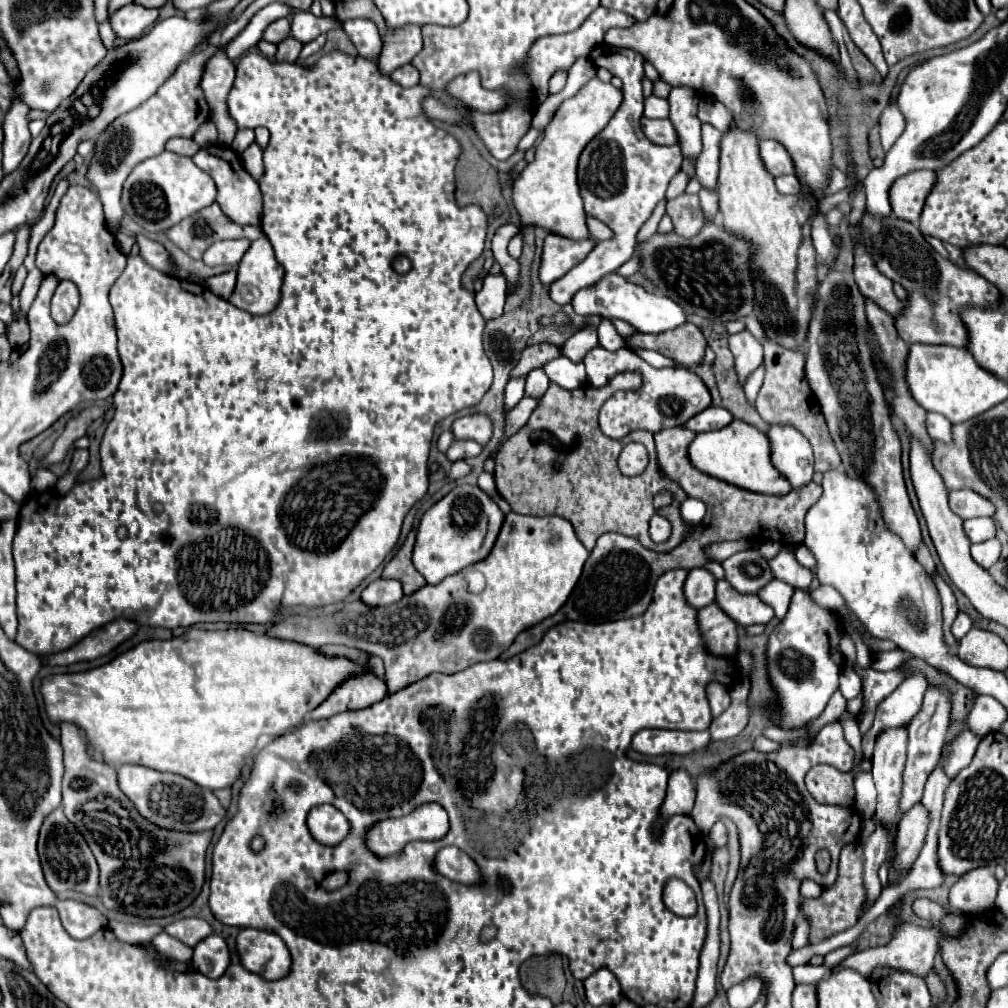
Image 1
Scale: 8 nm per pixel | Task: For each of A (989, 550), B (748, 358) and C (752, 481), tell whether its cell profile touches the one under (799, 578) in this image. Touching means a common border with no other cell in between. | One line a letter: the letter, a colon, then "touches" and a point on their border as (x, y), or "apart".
A: apart
B: apart
C: apart

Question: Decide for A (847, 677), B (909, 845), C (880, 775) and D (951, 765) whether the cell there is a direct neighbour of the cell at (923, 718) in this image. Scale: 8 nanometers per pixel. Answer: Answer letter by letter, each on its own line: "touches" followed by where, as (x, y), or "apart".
A: apart
B: touches (910, 809)
C: touches (902, 772)
D: touches (940, 751)

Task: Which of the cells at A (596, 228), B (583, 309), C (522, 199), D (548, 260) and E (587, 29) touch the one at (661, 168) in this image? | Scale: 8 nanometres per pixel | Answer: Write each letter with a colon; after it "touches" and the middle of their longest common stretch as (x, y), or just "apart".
A: touches (605, 225)
B: touches (591, 285)
C: touches (583, 149)
D: touches (571, 268)
E: touches (595, 48)

